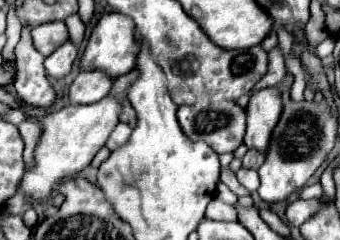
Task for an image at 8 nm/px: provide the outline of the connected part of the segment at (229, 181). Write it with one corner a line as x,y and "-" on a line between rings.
230,166
222,168
222,172
220,172
220,180
222,180
234,194
238,194
238,196
246,196
246,194
250,194
246,188
240,186
240,182
236,180
236,174
230,170

